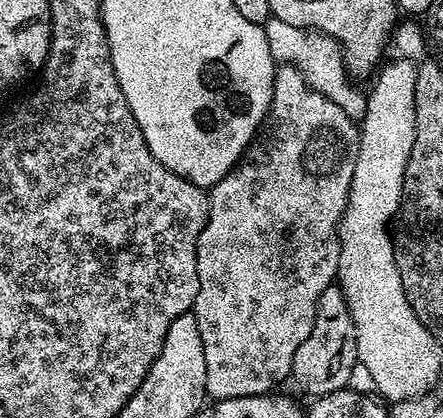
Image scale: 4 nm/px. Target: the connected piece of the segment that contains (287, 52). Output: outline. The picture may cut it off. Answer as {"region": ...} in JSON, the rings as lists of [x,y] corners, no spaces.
{"region":[[[274,17],[262,24],[262,28],[269,41],[269,53],[275,58],[276,64],[297,65],[303,73],[303,78],[308,81],[335,79],[332,83],[322,84],[323,94],[329,96],[339,106],[345,117],[356,121],[363,120],[367,112],[368,92],[351,84],[354,82],[348,78],[347,66],[343,64],[343,48],[331,35],[324,35],[321,31],[306,27],[289,25],[289,21],[281,21]]]}

